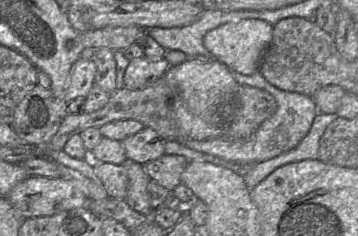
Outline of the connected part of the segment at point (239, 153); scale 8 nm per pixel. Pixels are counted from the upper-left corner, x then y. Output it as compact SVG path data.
M232 70L230 73L240 86L255 87L271 94L277 104L276 111L247 140L220 137L206 141L178 140L178 142L190 149L239 164L256 164L295 148L309 132L318 112L313 99L300 93L278 89L268 83L258 70L251 75L243 75Z

